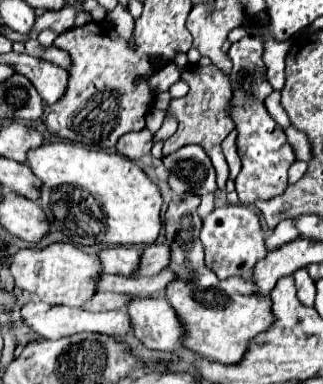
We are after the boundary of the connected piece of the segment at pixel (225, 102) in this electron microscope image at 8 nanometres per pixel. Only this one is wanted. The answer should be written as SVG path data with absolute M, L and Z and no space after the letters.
M213 64L203 68L203 70L201 68L179 68L179 70L181 70L181 80L185 80L189 84L189 92L187 92L187 96L183 96L179 100L171 100L171 106L167 112L177 116L179 128L165 142L163 154L169 156L185 144L201 144L207 150L207 154L211 156L213 166L217 170L219 190L225 190L225 182L229 178L229 166L227 166L227 160L223 156L221 142L235 128L235 124L231 122L231 116L227 114L227 110L231 108L231 80L227 74L217 70Z

